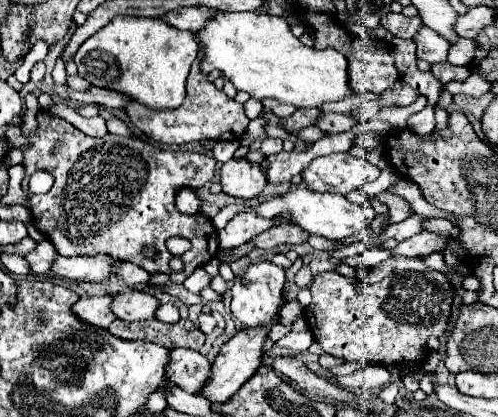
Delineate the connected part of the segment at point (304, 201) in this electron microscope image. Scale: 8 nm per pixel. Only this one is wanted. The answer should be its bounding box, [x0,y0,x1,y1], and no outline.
[253,186,376,240]

